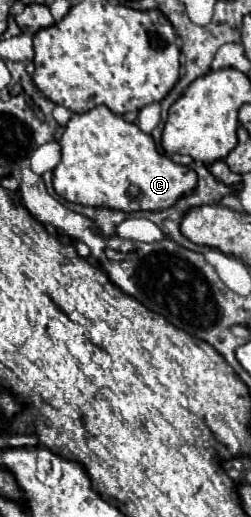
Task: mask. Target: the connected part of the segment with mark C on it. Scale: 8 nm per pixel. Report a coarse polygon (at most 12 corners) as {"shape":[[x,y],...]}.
{"shape":[[106,105],[72,115],[54,189],[162,211],[198,185]]}

